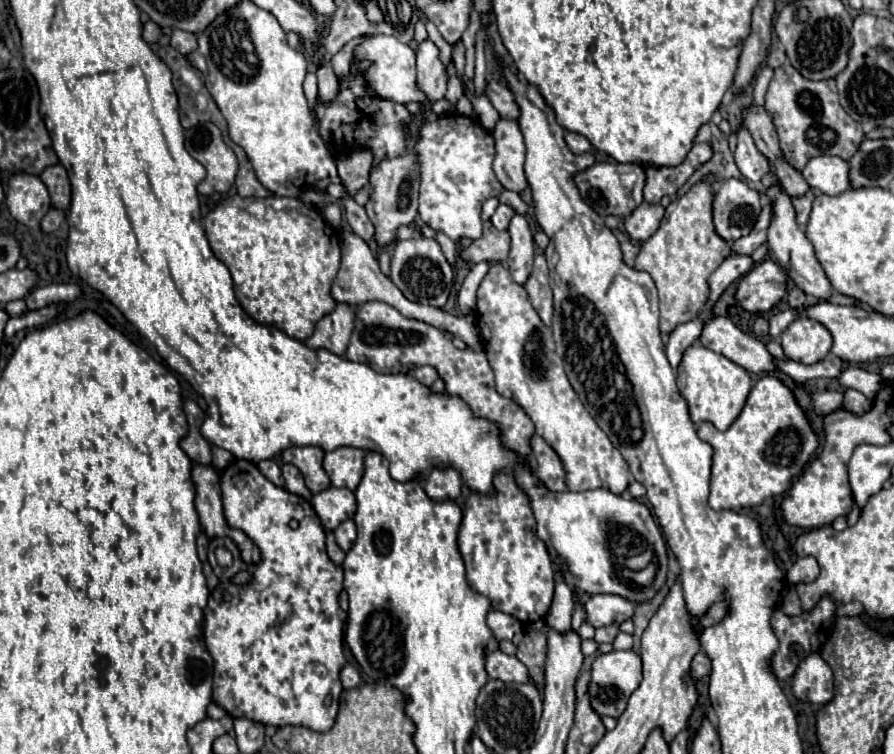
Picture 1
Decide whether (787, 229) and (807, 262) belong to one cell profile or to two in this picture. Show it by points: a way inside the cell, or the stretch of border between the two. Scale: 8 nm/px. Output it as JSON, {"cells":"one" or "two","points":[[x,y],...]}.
{"cells":"one","points":[[793,244],[808,258]]}

